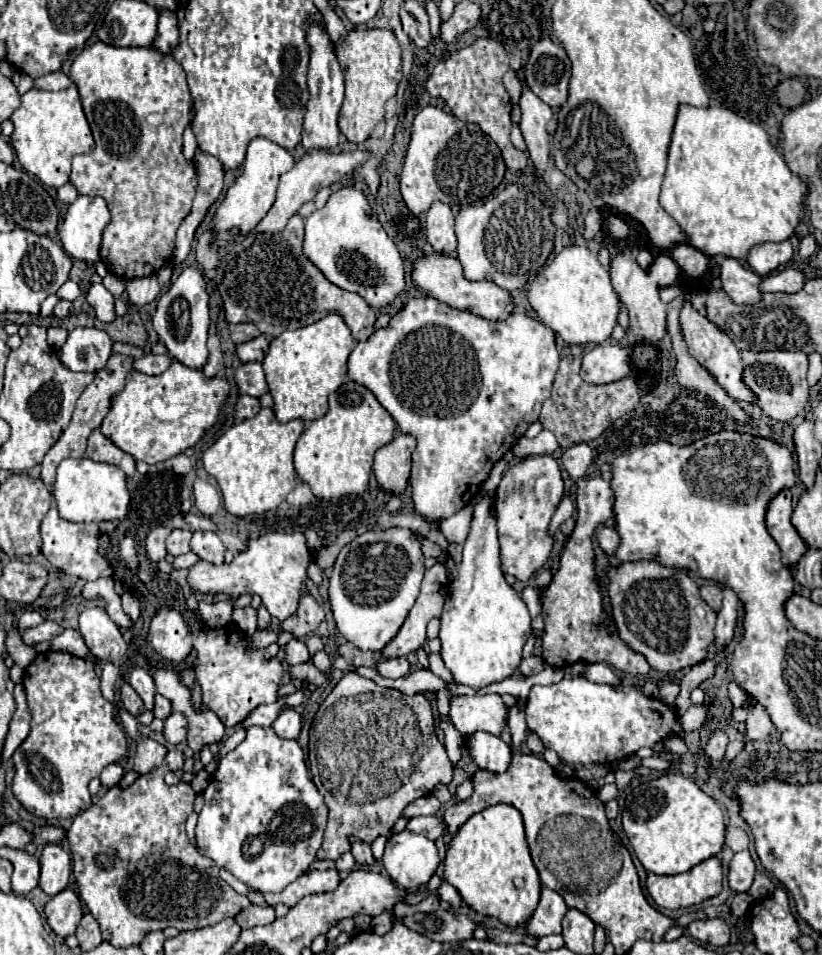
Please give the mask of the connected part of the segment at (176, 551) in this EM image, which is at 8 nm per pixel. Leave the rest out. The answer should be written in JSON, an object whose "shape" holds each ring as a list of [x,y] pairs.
{"shape":[[[172,530],[172,534],[166,540],[166,550],[172,556],[180,556],[180,554],[188,554],[190,552],[190,538],[192,532],[190,530]]]}

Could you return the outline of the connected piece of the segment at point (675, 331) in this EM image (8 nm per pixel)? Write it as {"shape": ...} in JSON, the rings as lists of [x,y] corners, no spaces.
{"shape":[[[674,298],[668,304],[668,334],[672,338],[674,354],[678,358],[678,364],[676,364],[678,384],[690,392],[698,392],[714,400],[718,406],[726,410],[728,418],[738,422],[740,426],[752,424],[752,418],[744,412],[744,408],[740,408],[740,404],[728,396],[728,392],[716,382],[716,378],[712,378],[712,374],[708,374],[708,370],[704,370],[704,366],[700,366],[700,362],[696,362],[696,358],[688,354],[688,348],[684,346],[684,336],[680,330],[680,320],[678,320],[684,302],[688,302],[688,298]]]}

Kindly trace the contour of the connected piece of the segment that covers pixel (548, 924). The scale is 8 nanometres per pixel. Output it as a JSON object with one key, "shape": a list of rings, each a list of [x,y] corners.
{"shape":[[[542,888],[540,904],[534,916],[530,918],[530,922],[526,924],[526,928],[536,938],[542,938],[548,934],[560,934],[560,922],[566,912],[568,912],[568,906],[564,898],[550,888]]]}

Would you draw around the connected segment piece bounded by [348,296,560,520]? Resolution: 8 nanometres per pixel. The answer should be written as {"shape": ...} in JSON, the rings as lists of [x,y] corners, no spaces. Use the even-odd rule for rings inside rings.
{"shape":[[[422,296],[408,300],[386,328],[376,330],[366,342],[356,344],[348,356],[348,378],[366,386],[378,398],[396,420],[400,432],[416,438],[410,474],[414,510],[424,518],[444,520],[462,510],[478,494],[496,460],[538,420],[542,404],[552,394],[558,360],[556,334],[528,314],[512,312],[506,320],[494,322],[466,310],[456,310],[436,298]]]}

